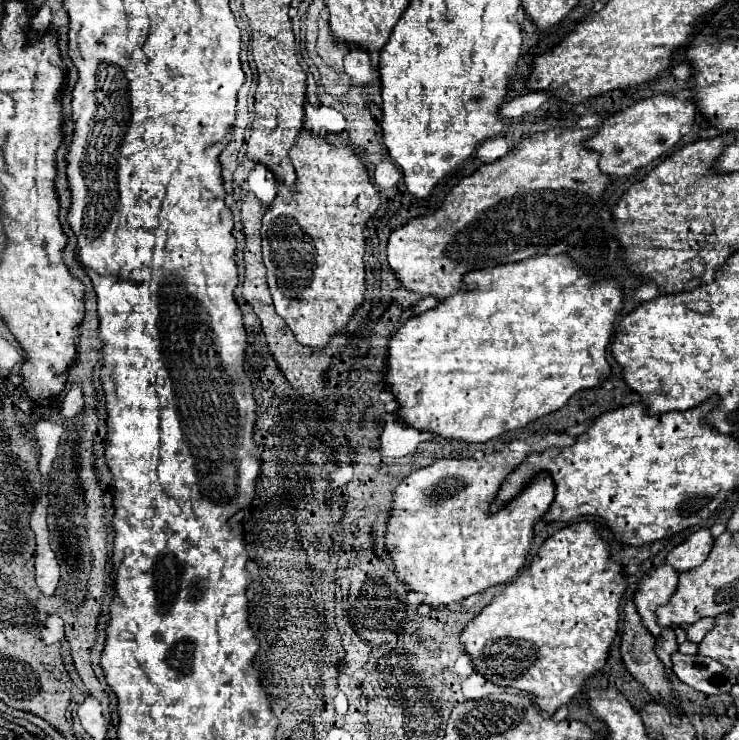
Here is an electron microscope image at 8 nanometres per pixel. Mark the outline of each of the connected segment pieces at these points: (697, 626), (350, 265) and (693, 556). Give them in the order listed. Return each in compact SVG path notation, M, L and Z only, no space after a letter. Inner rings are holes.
M703 618L703 620L699 620L699 622L695 622L695 624L689 624L689 626L685 626L685 632L687 632L687 640L689 642L695 642L695 644L699 644L701 640L703 640L703 636L713 628L713 622L715 622L715 618Z
M301 128L295 146L289 150L289 158L295 166L295 188L287 188L279 182L277 196L267 208L261 226L263 238L263 262L267 268L267 284L273 296L277 314L293 330L295 338L311 348L323 348L331 336L343 328L353 312L361 306L365 294L365 238L363 230L367 220L379 208L379 192L369 182L369 174L361 158L349 146L329 144L325 138L313 134L309 128Z
M701 528L667 554L667 564L671 564L677 572L691 570L691 568L701 566L705 562L711 548L713 548L711 530Z

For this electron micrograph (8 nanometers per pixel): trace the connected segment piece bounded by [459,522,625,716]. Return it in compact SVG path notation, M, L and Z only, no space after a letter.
M577 522L553 532L537 550L527 570L505 586L481 612L465 626L459 636L465 652L473 660L475 672L497 686L511 686L531 694L539 710L549 716L565 706L579 690L585 678L605 666L609 646L617 636L619 602L625 592L621 566L609 558L609 546L597 536L591 522Z

